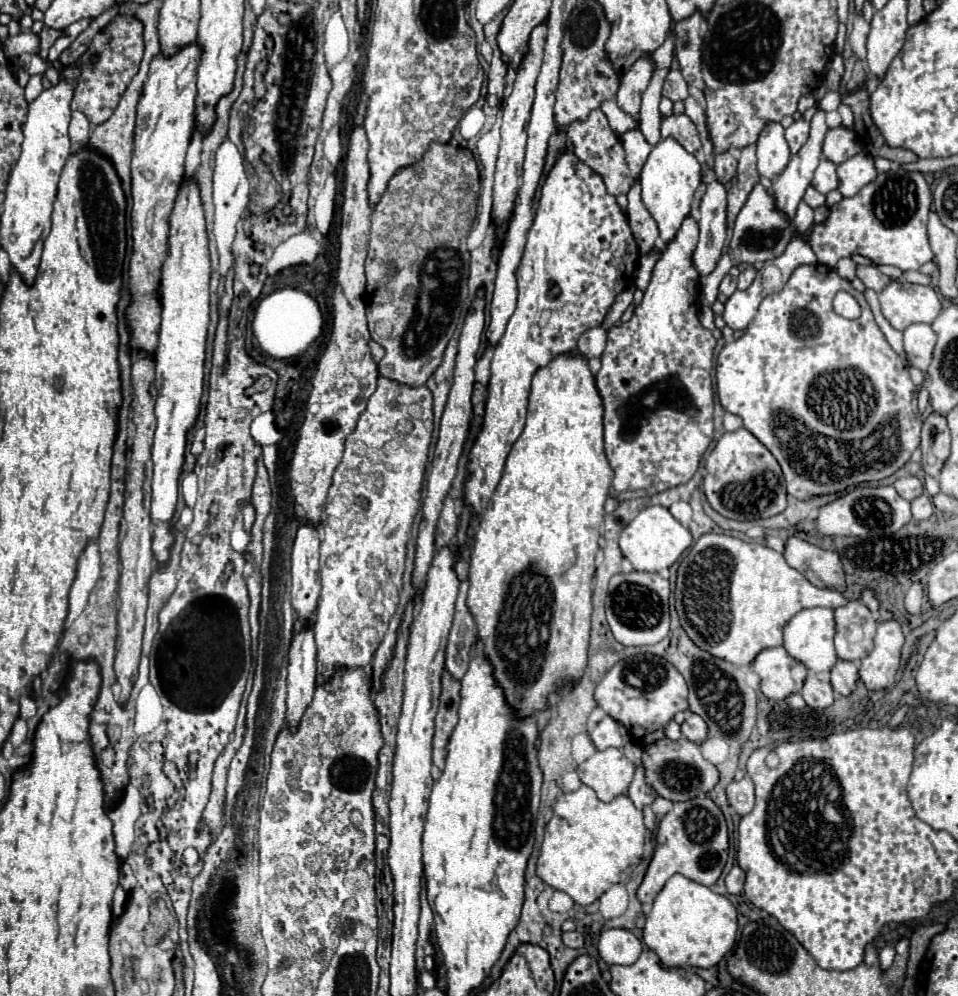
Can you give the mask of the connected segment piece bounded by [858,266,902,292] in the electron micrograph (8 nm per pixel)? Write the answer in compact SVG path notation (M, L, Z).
M858 266L858 278L866 284L866 288L872 288L876 292L880 292L888 282L896 280L900 282L902 278L892 278L892 276L886 276L882 274L878 268L872 268L872 266Z

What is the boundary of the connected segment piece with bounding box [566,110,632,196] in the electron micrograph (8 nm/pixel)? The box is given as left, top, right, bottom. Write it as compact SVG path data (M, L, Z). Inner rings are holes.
M592 110L590 116L586 120L580 120L580 122L572 122L566 126L566 136L570 140L570 144L574 146L574 154L584 162L588 164L594 172L598 172L604 182L606 182L606 188L612 196L618 196L618 194L626 194L630 190L630 184L632 184L632 176L630 176L630 170L628 170L628 164L624 160L624 148L622 148L622 140L612 132L606 116L602 110Z

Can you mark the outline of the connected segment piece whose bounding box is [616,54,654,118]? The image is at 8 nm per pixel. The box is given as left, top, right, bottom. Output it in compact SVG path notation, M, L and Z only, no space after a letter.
M642 54L642 58L638 58L630 70L622 76L622 84L620 84L620 90L616 94L616 104L638 118L638 110L640 110L640 98L644 94L644 90L648 88L650 84L650 78L652 78L652 64L650 64L650 56L648 54Z

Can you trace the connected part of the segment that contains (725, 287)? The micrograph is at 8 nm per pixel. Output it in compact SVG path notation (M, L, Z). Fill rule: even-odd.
M734 266L734 268L730 268L730 272L724 276L724 280L722 280L722 284L720 284L720 294L718 294L718 300L720 300L720 302L726 302L726 300L734 294L738 274L740 274L740 270Z

